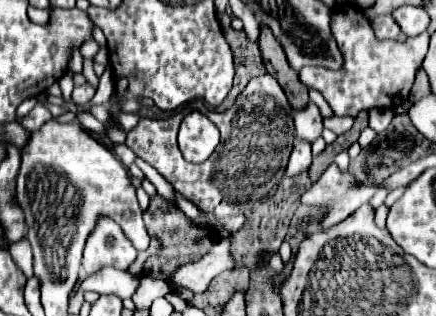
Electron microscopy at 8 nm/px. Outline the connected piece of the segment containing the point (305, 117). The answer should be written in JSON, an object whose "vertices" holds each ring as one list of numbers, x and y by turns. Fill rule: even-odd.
{"vertices":[[309,101,303,109,295,111,295,129,297,129,297,137,305,137,311,143,321,135,323,117,313,101]]}

